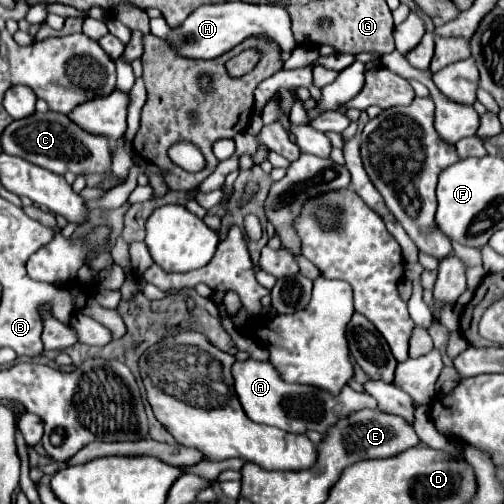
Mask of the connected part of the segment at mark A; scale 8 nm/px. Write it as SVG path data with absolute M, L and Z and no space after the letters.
M249 358L245 362L235 362L231 372L233 372L233 380L235 380L237 398L245 410L245 414L257 424L275 426L285 432L305 434L307 430L317 430L317 432L325 434L327 428L331 424L335 424L339 418L349 416L355 410L369 408L369 404L377 404L377 400L371 394L355 392L349 386L343 386L343 390L333 396L331 392L317 388L317 386L289 384L279 376L279 372L269 362L259 362L253 358Z

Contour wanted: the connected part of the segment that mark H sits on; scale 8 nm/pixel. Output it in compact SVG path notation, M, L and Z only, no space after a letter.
M219 2L219 4L207 4L197 8L177 30L169 28L163 18L151 20L151 32L159 38L171 40L181 56L187 58L217 58L225 54L227 50L235 48L243 40L251 36L265 34L279 42L283 52L293 52L295 40L291 32L291 18L287 8L277 4L247 4L247 2Z

